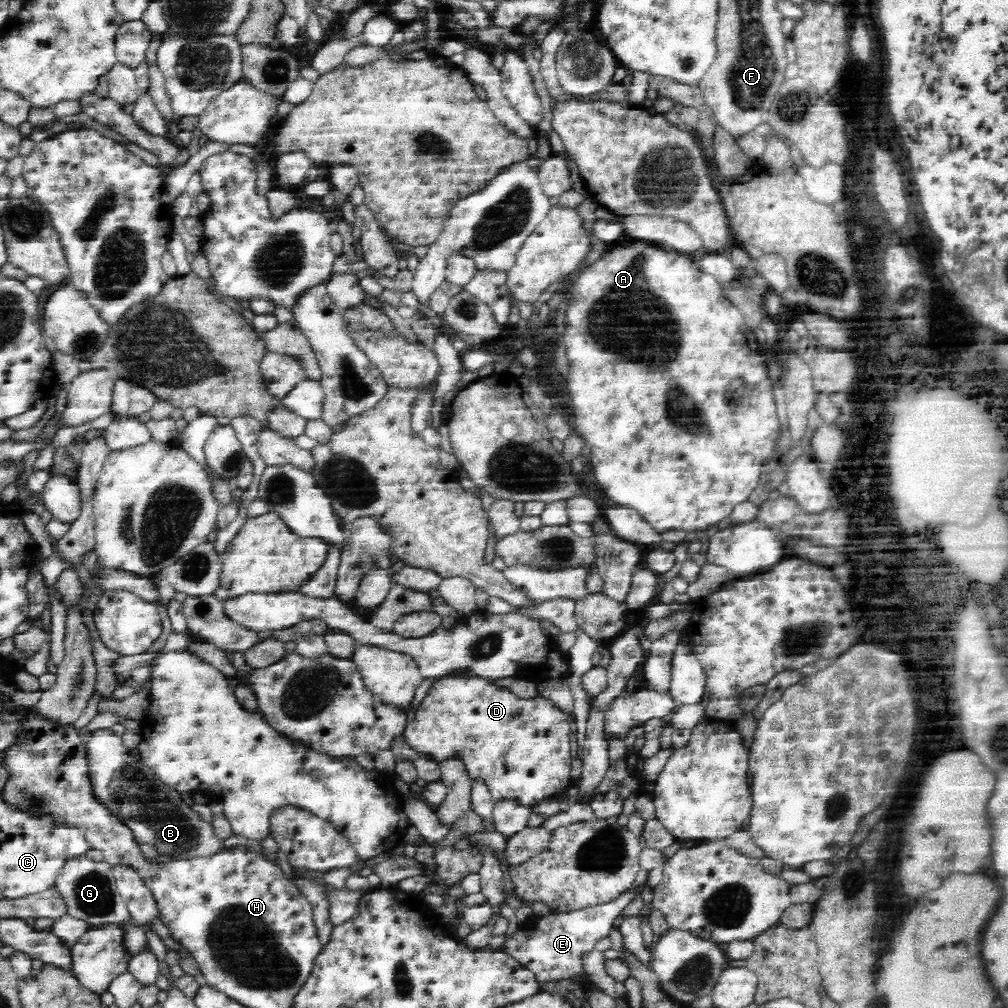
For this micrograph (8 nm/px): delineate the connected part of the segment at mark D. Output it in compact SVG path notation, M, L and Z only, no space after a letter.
M452 675L440 678L430 686L411 715L403 734L406 744L413 751L437 765L455 759L462 762L470 783L482 781L491 792L494 804L512 800L531 809L548 801L548 798L557 798L571 784L570 732L567 713L545 697L519 698L492 680L479 676Z

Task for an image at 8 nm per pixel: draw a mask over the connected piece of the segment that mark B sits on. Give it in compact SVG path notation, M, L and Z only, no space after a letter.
M100 728L90 733L84 741L88 750L88 766L90 785L98 804L102 805L112 819L116 819L120 825L130 830L135 843L150 844L156 850L155 858L162 858L166 863L174 860L192 860L192 858L210 858L216 856L218 852L224 850L224 840L220 840L214 832L214 827L208 822L200 819L198 812L194 812L190 806L190 801L185 801L179 792L166 787L156 776L148 773L148 768L143 768L138 763L138 758L134 751L129 751L122 738L117 736L111 729Z

